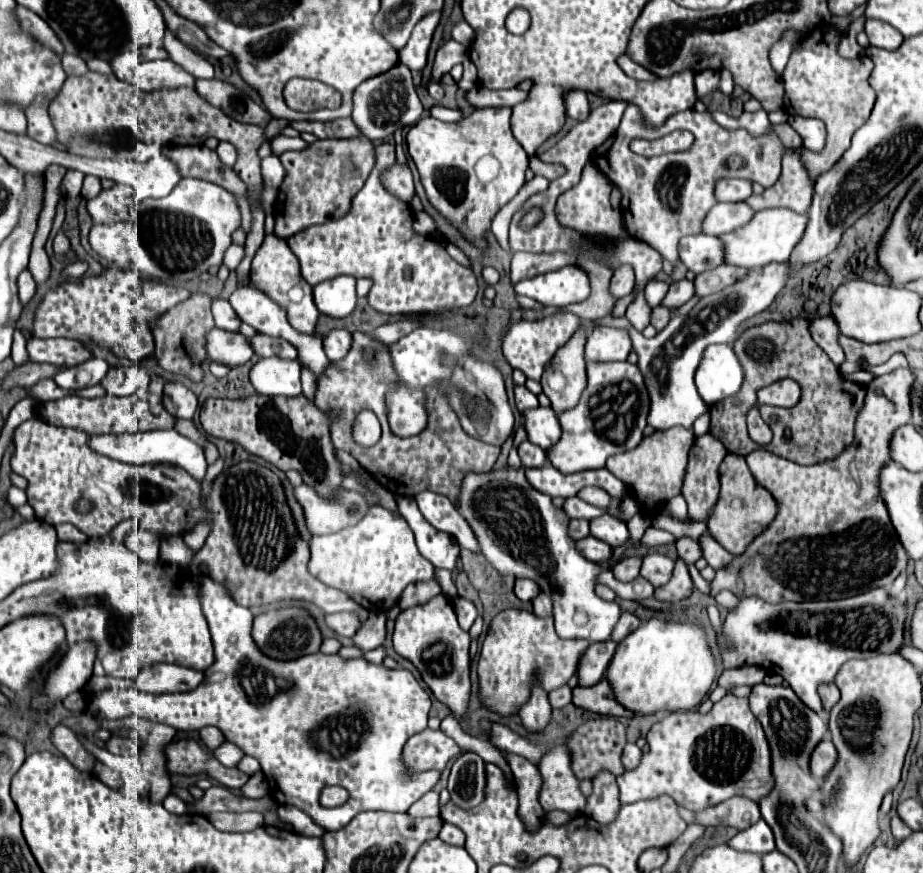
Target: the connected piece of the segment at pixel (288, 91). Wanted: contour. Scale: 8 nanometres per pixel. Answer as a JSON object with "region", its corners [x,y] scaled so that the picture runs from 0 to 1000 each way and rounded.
{"region":[[[314,90],[308,100],[308,116],[314,125],[340,127],[347,123],[364,125],[364,123],[368,123],[371,111],[362,100],[351,97],[347,93]]]}

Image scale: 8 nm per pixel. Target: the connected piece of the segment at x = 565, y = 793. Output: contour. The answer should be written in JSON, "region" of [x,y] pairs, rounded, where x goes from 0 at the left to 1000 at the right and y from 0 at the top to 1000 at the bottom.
{"region":[[[611,853],[598,856],[581,876],[587,888],[583,918],[589,929],[615,929],[618,936],[633,931],[635,913],[626,901],[626,892],[618,881],[618,860]]]}

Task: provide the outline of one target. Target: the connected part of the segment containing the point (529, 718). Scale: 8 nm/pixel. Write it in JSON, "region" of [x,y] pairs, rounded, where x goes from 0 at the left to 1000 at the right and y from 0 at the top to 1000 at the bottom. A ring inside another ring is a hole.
{"region":[[[581,787],[576,789],[572,805],[563,812],[563,824],[572,840],[585,840],[592,835],[596,826],[596,817],[598,812],[594,805],[594,796],[585,787]]]}

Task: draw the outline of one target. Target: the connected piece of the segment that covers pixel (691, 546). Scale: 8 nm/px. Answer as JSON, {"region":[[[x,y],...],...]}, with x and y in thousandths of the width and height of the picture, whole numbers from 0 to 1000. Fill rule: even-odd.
{"region":[[[748,615],[735,617],[732,620],[732,629],[735,629],[735,638],[741,640],[743,647],[750,647],[750,645],[754,645],[761,638],[761,631],[756,627],[756,620],[754,617],[748,617]]]}

